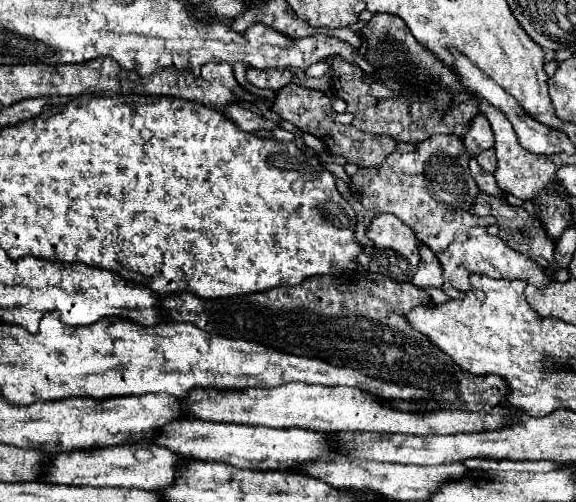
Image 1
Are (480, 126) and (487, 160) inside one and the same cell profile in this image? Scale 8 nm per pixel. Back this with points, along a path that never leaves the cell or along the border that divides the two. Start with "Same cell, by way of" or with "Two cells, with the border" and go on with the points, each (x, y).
Two cells, with the border (476, 157), (478, 156), (478, 154), (484, 153), (484, 150), (489, 150), (491, 147), (494, 147)

